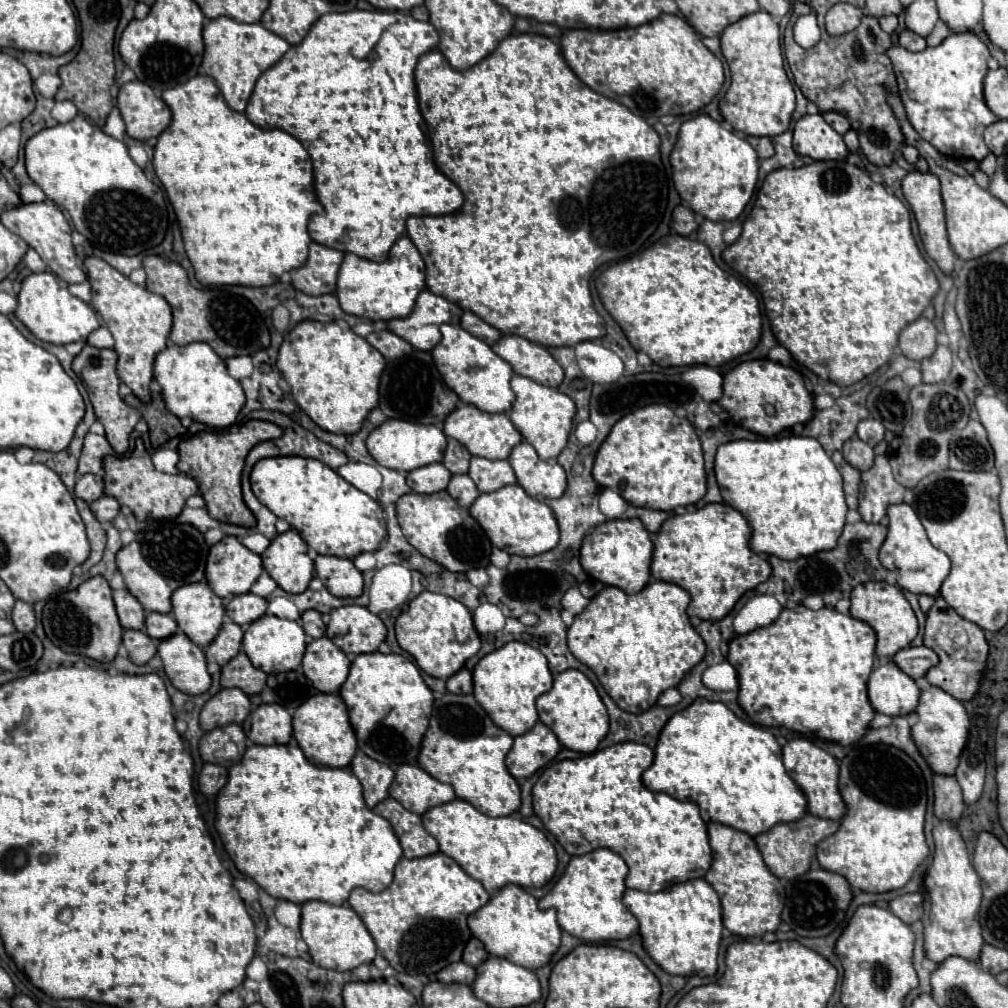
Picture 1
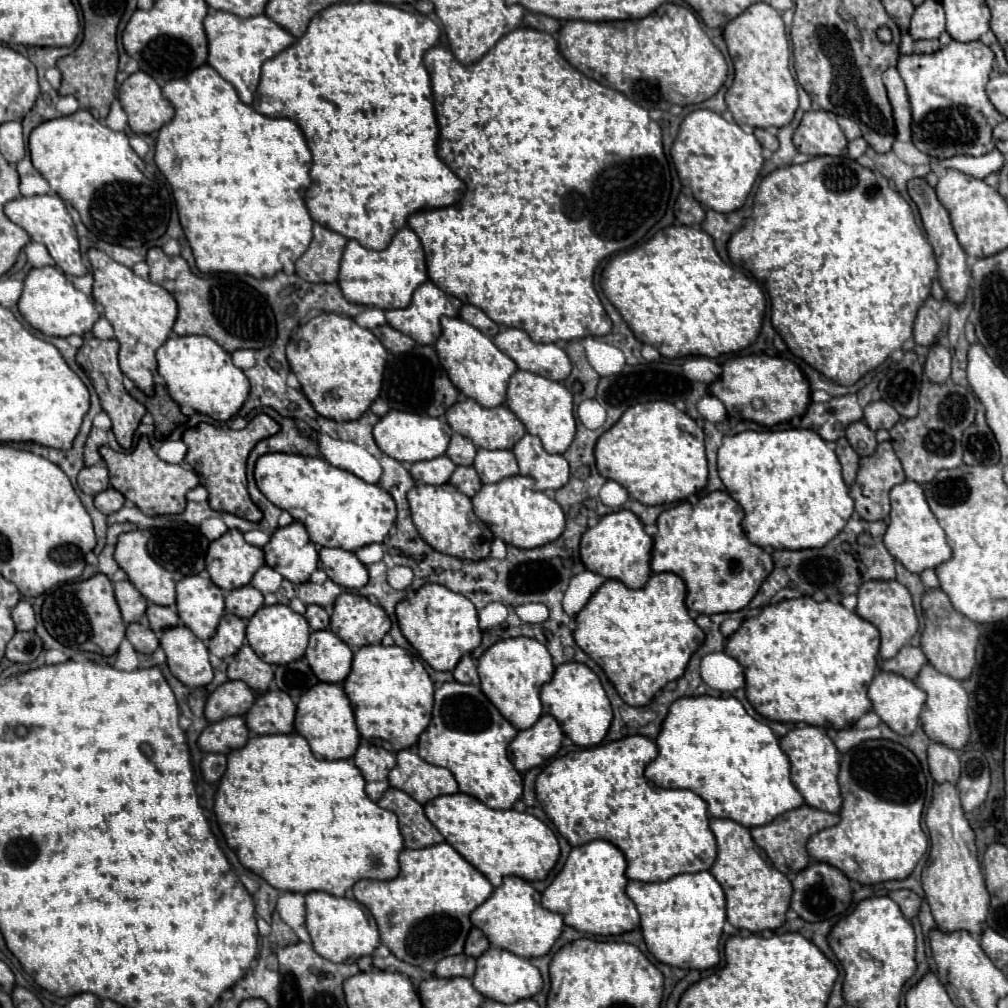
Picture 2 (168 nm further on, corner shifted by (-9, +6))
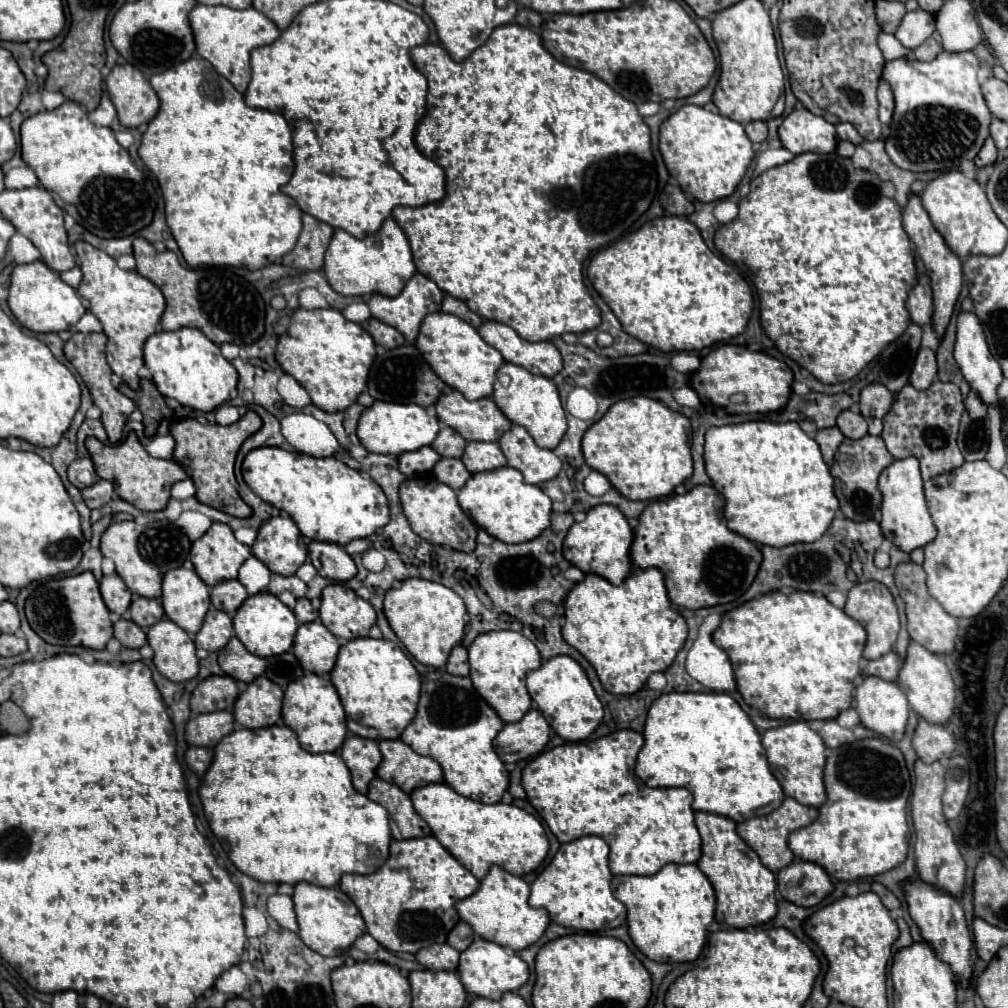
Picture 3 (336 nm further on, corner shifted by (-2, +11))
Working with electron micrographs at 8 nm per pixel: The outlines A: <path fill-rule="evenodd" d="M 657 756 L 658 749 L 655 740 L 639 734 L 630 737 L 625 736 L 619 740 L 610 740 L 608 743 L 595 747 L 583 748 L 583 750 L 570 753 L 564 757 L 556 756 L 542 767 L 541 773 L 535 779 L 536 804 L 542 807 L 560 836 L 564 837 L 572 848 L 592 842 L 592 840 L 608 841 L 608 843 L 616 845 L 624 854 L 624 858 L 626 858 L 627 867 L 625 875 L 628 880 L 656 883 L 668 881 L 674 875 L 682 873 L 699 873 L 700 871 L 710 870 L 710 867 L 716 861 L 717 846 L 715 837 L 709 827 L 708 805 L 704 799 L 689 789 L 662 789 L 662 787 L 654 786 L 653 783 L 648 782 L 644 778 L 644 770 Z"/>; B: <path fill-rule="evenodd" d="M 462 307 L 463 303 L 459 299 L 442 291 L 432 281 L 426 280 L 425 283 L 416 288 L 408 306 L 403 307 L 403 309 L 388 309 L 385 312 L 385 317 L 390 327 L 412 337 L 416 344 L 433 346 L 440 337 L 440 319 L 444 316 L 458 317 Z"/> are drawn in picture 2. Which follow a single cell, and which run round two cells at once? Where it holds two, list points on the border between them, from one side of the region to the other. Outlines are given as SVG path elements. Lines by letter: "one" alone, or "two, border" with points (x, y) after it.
A: one
B: one

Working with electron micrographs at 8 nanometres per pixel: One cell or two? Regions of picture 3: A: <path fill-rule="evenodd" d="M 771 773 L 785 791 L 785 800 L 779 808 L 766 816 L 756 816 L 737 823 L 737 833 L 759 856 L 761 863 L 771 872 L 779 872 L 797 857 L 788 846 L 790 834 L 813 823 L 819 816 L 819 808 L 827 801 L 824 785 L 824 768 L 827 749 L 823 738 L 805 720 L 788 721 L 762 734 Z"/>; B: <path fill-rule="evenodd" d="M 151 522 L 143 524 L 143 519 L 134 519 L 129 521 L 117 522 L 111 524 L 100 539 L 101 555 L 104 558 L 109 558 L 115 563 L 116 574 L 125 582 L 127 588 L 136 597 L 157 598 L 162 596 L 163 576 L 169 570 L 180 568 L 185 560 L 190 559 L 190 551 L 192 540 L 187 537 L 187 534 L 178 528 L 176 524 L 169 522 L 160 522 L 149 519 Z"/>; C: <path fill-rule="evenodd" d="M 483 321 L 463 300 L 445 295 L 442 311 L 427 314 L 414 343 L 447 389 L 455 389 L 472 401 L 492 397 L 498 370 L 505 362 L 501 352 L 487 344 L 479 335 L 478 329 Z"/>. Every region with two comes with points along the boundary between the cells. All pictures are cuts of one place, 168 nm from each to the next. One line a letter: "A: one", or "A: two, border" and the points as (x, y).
A: two, border (786, 797), (792, 797), (800, 803), (811, 805), (817, 809)
B: one
C: two, border (441, 311), (458, 315), (477, 329)

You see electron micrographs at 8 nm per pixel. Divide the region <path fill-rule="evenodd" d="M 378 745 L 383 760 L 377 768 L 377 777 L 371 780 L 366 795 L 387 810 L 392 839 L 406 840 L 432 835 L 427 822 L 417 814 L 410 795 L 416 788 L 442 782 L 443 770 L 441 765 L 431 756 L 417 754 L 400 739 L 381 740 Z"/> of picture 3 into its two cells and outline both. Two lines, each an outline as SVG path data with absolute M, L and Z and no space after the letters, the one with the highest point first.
M398 740L378 742L383 760L377 768L377 777L393 782L403 792L411 795L413 790L443 781L443 770L431 756L417 754L408 744Z
M375 777L366 795L387 810L392 839L406 840L432 835L427 822L417 814L410 795L393 782Z

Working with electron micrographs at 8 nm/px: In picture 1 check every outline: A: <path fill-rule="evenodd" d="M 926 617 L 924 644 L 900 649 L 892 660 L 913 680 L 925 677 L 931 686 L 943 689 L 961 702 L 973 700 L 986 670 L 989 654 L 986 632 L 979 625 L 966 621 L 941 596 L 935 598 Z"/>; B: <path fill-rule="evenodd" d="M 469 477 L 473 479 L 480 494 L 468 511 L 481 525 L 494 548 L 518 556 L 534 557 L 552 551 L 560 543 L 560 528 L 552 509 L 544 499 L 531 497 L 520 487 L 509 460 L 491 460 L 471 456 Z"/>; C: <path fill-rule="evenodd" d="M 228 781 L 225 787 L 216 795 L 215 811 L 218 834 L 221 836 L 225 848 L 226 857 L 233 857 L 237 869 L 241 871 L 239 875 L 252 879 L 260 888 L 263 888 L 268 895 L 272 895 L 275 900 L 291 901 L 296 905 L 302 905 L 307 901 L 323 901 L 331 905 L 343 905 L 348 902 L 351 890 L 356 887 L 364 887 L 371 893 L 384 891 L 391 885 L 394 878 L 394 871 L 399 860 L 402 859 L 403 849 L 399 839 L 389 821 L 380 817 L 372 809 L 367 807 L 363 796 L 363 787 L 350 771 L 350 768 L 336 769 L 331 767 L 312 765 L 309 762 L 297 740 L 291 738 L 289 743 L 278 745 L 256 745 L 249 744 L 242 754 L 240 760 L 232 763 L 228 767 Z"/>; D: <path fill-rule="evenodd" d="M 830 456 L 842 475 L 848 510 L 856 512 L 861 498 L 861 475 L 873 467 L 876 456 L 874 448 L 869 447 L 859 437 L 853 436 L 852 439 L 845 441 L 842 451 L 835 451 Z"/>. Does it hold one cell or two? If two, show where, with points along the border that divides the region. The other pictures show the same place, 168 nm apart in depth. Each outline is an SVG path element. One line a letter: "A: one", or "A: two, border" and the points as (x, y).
A: two, border (923, 644), (928, 646), (938, 656), (937, 662), (925, 676)
B: two, border (517, 484), (507, 484), (496, 490), (480, 493)
C: one
D: two, border (842, 451), (842, 456), (861, 472)

